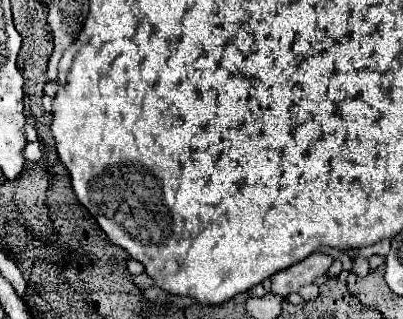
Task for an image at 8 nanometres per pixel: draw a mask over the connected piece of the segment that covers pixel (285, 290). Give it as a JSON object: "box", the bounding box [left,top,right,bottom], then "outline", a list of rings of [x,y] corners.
{"box":[270,253,334,299],"outline":[[[314,253],[314,255],[306,257],[304,261],[288,267],[286,271],[274,273],[270,293],[280,295],[282,299],[286,299],[290,293],[298,293],[304,285],[314,283],[316,277],[326,275],[332,261],[334,259],[330,255],[326,255],[326,253]]]}

